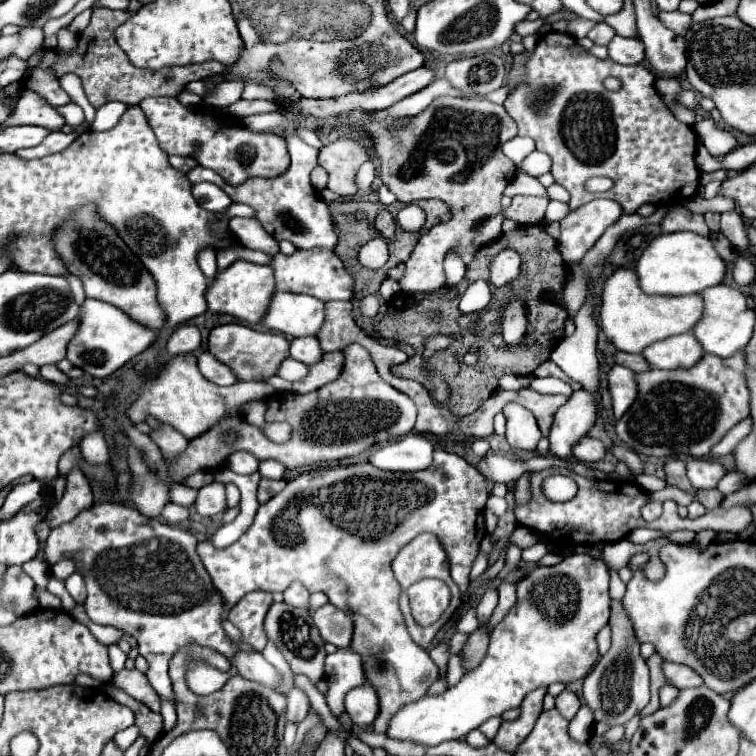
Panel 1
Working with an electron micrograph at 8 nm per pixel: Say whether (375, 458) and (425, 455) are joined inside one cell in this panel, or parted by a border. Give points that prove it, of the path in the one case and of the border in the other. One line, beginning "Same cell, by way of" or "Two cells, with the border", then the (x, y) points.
Same cell, by way of (391, 459)

